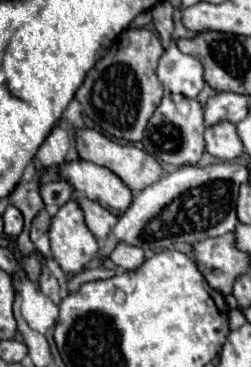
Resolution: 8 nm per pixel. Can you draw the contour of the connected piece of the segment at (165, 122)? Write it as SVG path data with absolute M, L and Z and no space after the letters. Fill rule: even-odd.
M166 92L160 106L156 108L154 116L150 118L146 132L144 132L144 150L152 154L154 158L158 156L160 162L170 164L170 166L186 166L186 164L196 164L200 156L204 154L204 106L198 100L184 98L182 94L170 94Z

